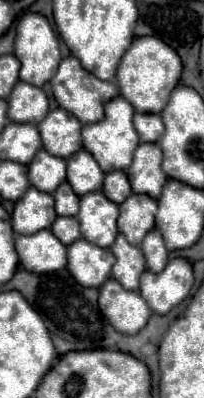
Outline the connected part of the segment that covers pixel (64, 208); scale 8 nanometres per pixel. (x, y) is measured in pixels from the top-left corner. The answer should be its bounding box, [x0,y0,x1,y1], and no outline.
[53,181,79,215]

